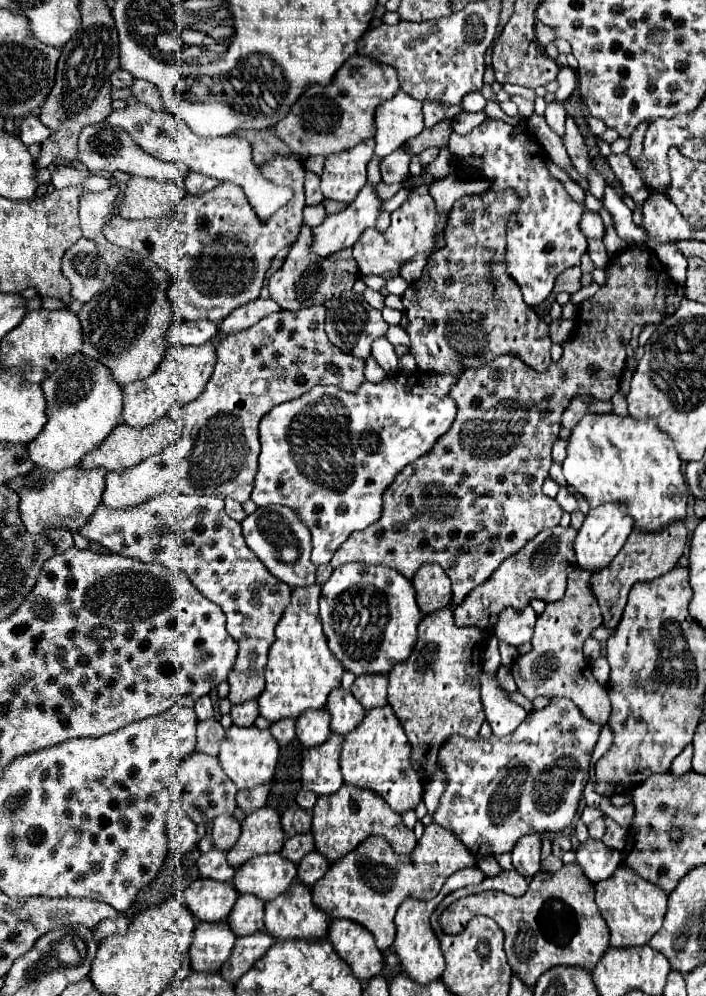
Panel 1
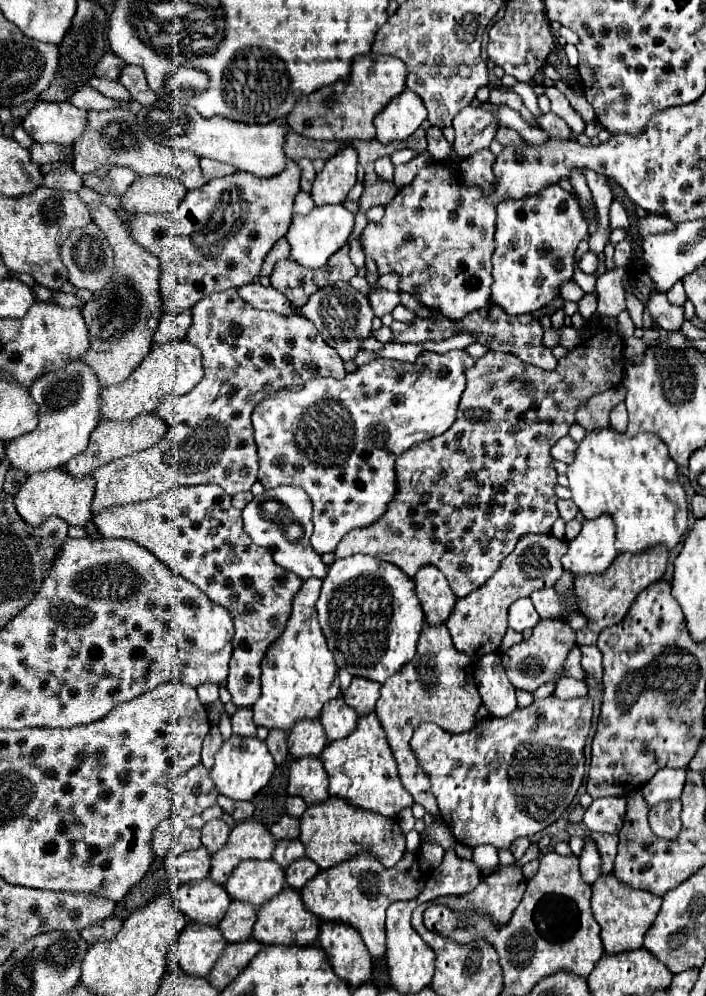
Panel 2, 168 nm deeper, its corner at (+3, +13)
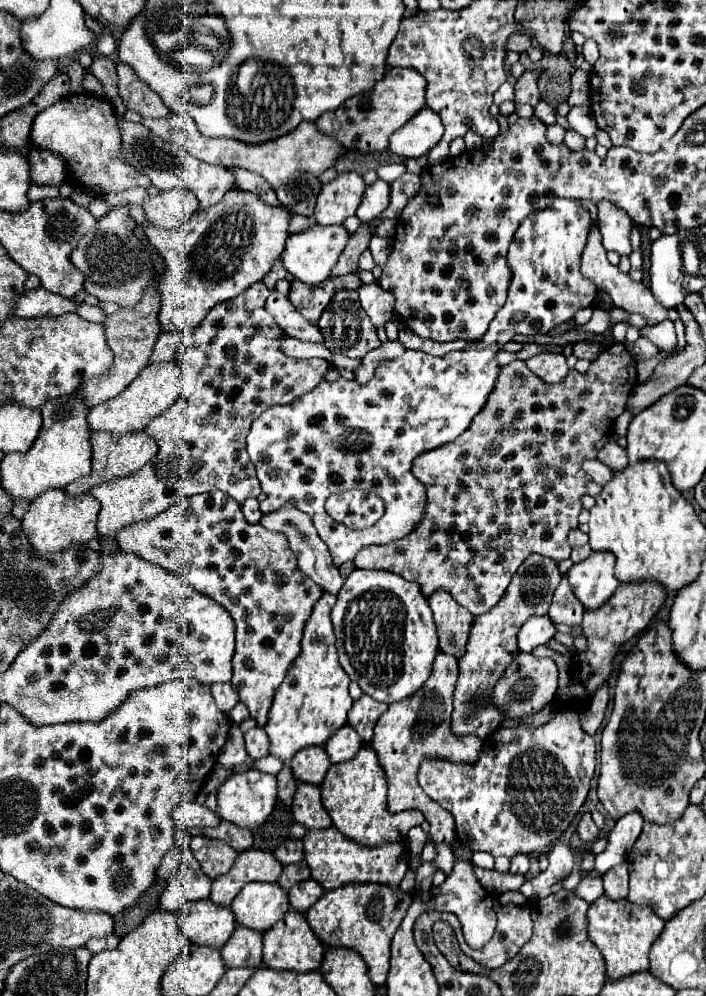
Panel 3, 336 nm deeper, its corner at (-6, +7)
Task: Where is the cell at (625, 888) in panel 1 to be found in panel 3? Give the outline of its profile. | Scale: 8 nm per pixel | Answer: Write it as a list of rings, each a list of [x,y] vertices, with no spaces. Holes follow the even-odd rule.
[[[607,896],[597,898],[587,910],[587,932],[589,940],[599,948],[605,958],[607,978],[617,980],[637,972],[649,970],[649,948],[661,934],[665,922],[655,916],[649,908],[637,906],[627,900],[611,900]]]

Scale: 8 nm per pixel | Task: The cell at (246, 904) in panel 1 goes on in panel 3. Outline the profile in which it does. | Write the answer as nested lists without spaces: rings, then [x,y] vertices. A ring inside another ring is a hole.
[[[237,926],[229,942],[221,948],[221,956],[227,968],[261,968],[263,960],[263,944],[261,944],[261,932],[249,930],[243,926]]]

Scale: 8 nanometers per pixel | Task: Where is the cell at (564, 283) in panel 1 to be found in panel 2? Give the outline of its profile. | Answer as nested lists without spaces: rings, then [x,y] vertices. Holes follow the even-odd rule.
[[[568,280],[568,282],[562,282],[560,284],[560,296],[564,300],[572,300],[572,302],[578,302],[582,298],[582,288],[574,282],[574,280]]]

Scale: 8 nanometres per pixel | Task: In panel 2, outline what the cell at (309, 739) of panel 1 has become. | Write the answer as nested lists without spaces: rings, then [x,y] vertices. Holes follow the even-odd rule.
[[[300,720],[296,728],[288,734],[288,748],[294,758],[300,756],[320,756],[326,746],[326,732],[320,720]]]

